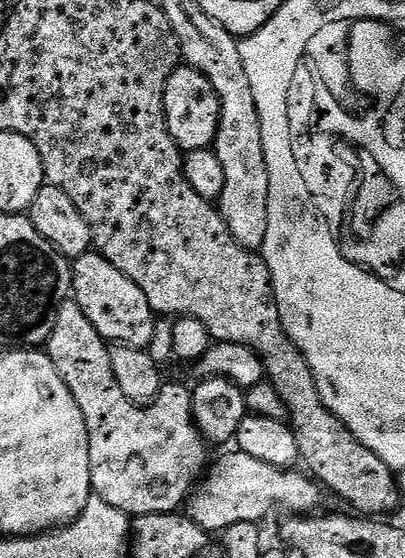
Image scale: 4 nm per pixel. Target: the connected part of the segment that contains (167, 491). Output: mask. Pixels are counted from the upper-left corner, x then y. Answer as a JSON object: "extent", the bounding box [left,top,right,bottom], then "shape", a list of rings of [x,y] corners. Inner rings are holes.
{"extent":[44,301,208,517],"shape":[[[73,301],[60,305],[56,329],[52,329],[52,337],[44,344],[44,350],[56,365],[60,377],[64,377],[64,385],[68,385],[72,397],[76,397],[80,413],[84,413],[93,494],[131,517],[177,512],[189,500],[190,492],[198,486],[208,467],[208,444],[194,420],[193,390],[182,383],[166,381],[162,384],[161,394],[149,405],[139,405],[124,397],[124,389],[120,389],[120,381],[116,381],[112,369],[111,348],[107,340],[96,333],[96,325],[84,317],[84,309]]]}

